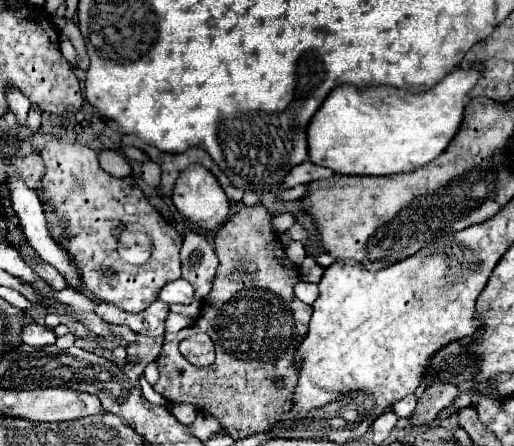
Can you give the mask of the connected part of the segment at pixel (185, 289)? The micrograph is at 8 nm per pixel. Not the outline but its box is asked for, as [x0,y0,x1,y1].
[159,279,193,303]

